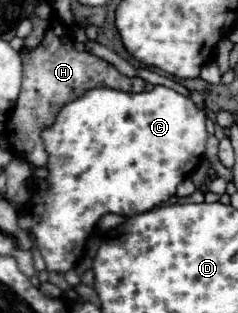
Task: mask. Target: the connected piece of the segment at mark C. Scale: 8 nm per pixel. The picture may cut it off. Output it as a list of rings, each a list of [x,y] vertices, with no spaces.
[[[156,86],[152,92],[140,94],[96,88],[66,104],[56,116],[54,126],[42,132],[46,150],[50,154],[46,166],[50,170],[50,176],[46,178],[50,188],[42,190],[32,200],[32,206],[24,208],[18,218],[20,226],[34,234],[36,246],[46,262],[46,270],[68,272],[74,268],[78,260],[76,248],[90,238],[94,226],[104,214],[134,216],[152,210],[156,204],[175,195],[177,185],[183,180],[180,179],[180,167],[192,162],[190,167],[194,168],[202,160],[208,138],[204,122],[204,110],[196,108],[190,98],[166,86]]]

